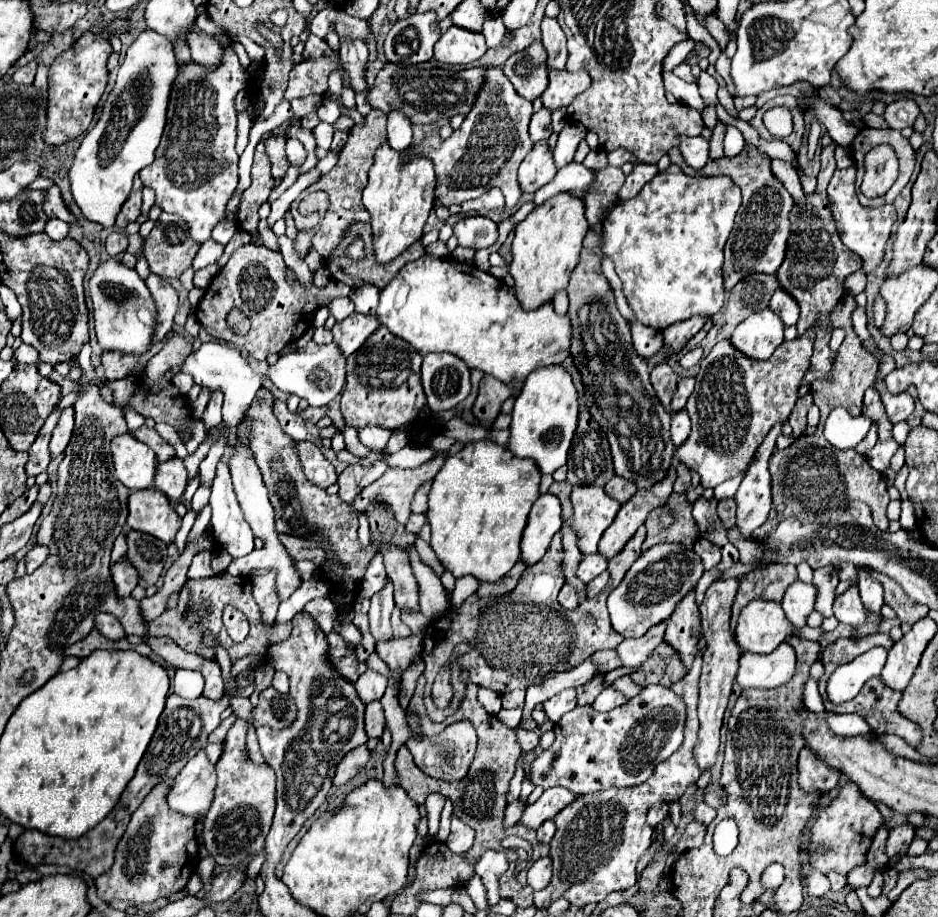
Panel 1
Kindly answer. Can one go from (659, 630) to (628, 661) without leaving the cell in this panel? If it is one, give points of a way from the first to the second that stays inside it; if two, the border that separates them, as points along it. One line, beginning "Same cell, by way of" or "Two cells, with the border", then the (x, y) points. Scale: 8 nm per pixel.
Same cell, by way of (656, 640)

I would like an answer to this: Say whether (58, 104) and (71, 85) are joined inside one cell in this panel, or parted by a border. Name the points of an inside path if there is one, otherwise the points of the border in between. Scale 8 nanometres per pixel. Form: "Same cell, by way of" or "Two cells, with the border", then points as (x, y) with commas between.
Same cell, by way of (75, 95)

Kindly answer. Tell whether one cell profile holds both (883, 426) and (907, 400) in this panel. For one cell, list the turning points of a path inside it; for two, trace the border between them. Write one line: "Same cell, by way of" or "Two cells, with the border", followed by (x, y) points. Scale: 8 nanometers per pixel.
Two cells, with the border (874, 387), (881, 396), (889, 421), (893, 424)

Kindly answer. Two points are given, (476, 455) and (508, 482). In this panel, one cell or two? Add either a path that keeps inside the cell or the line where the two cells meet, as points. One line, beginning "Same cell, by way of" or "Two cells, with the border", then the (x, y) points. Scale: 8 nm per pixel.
Same cell, by way of (491, 469)

